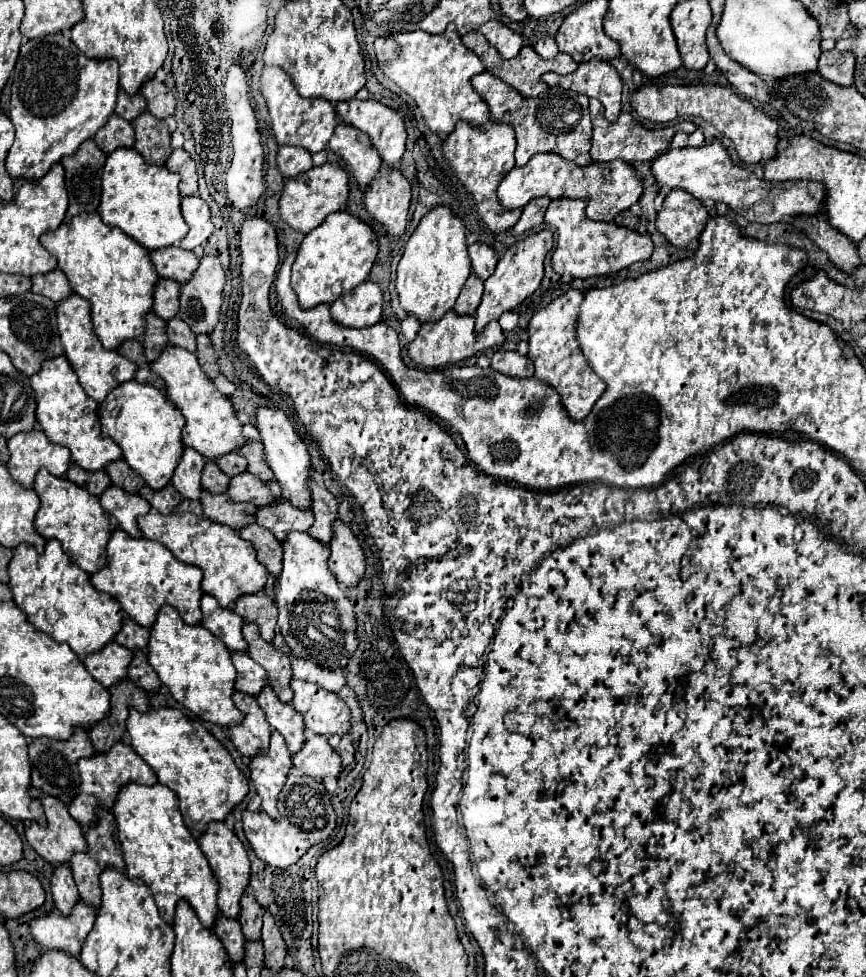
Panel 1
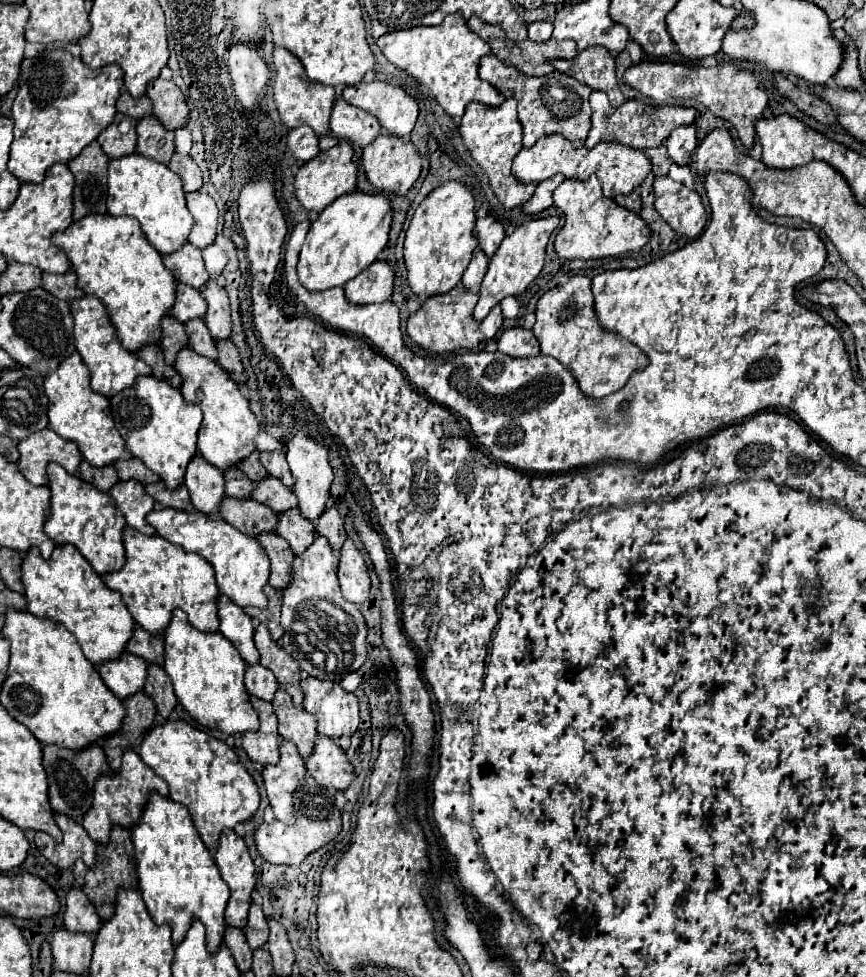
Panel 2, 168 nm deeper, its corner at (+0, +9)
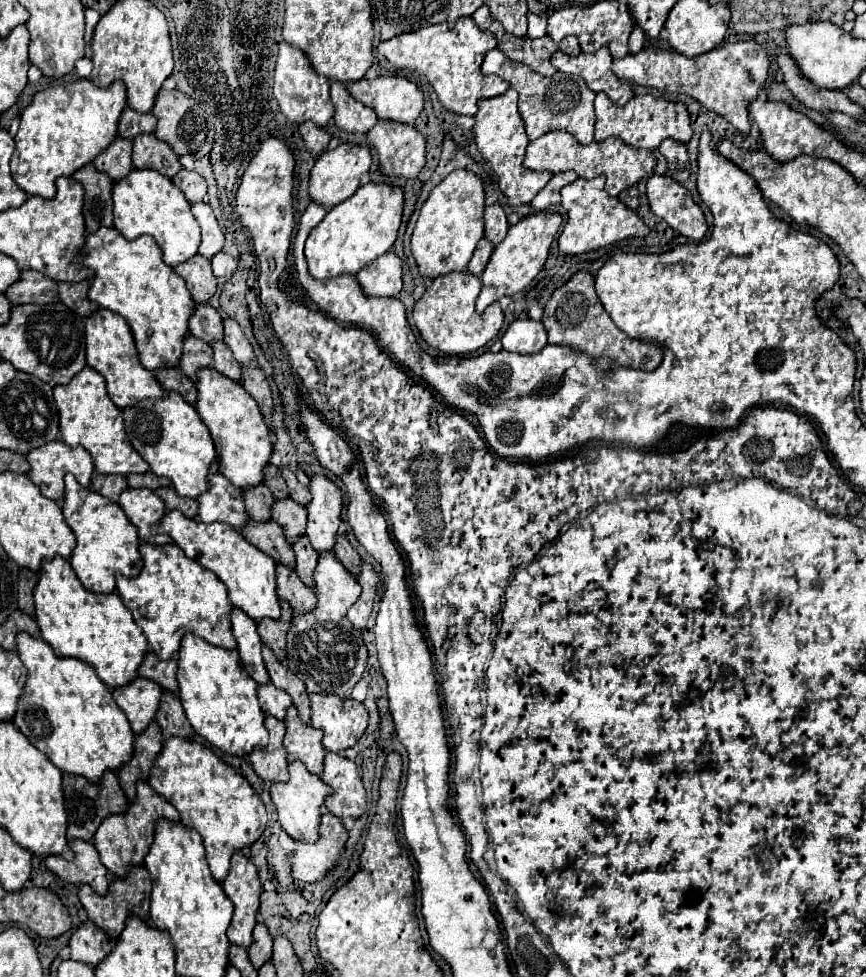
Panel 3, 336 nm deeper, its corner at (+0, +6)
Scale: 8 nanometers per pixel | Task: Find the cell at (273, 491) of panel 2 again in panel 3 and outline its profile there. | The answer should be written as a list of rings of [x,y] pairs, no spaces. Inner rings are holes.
[[[282,498],[272,504],[272,520],[276,520],[286,534],[288,542],[294,542],[298,534],[306,530],[306,508],[292,498]]]

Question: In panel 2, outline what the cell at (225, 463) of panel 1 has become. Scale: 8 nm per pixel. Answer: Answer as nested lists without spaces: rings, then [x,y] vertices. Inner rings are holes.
[[[254,451],[248,459],[244,459],[238,469],[242,469],[246,475],[250,475],[250,479],[264,479],[264,477],[270,477],[268,471],[264,471],[262,463],[260,463],[260,451]]]

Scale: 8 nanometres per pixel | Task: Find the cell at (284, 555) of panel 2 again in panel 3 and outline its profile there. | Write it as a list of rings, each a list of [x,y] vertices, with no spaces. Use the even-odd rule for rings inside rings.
[[[278,564],[276,566],[276,578],[278,578],[278,596],[286,602],[290,602],[290,606],[296,612],[306,612],[310,610],[310,606],[314,606],[314,590],[310,590],[310,586],[306,586],[300,576],[296,574],[296,570],[292,566],[284,566]]]

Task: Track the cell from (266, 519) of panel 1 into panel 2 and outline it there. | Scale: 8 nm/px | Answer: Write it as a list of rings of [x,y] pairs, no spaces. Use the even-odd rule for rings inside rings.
[[[292,509],[280,515],[278,535],[290,543],[294,555],[302,555],[302,551],[314,541],[314,523],[304,519],[298,509]]]

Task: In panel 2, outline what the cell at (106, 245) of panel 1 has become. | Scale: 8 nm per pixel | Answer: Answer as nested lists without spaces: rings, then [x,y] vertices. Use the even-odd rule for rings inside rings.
[[[88,215],[80,221],[74,221],[66,231],[60,231],[52,241],[62,247],[72,263],[72,269],[78,275],[78,287],[84,293],[96,295],[108,309],[110,319],[114,321],[116,333],[122,341],[122,347],[130,353],[138,353],[146,345],[160,345],[162,339],[162,319],[170,313],[176,299],[176,279],[164,267],[162,255],[150,245],[140,223],[132,217],[112,217],[112,215]]]

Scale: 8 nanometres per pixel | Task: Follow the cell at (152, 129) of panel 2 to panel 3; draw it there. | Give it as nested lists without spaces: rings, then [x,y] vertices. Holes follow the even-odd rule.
[[[152,132],[138,134],[138,138],[134,138],[132,162],[134,168],[152,168],[166,178],[172,178],[182,168],[170,144],[158,140]]]

